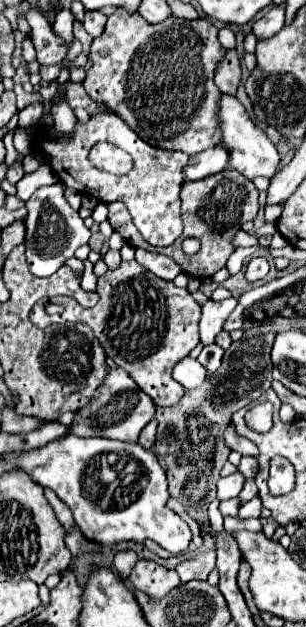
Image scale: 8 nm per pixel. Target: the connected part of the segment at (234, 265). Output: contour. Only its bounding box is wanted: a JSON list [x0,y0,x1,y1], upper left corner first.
[226,245,261,275]

